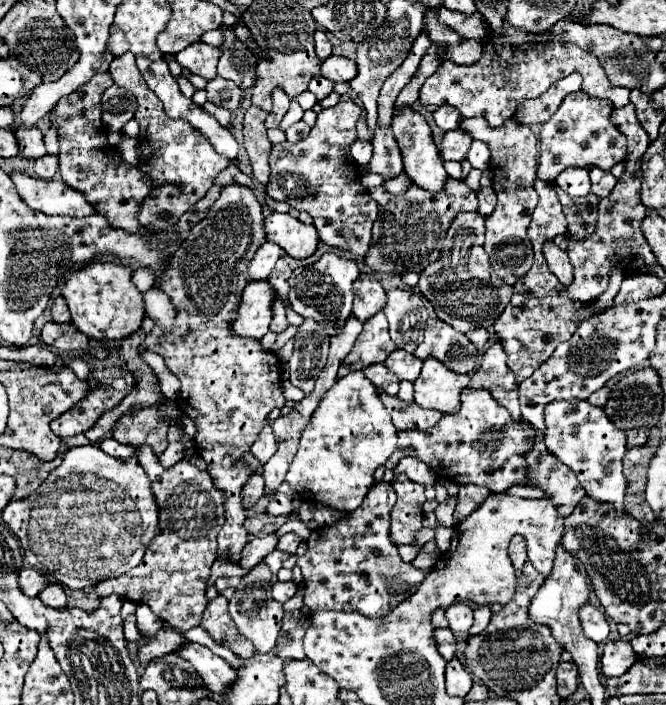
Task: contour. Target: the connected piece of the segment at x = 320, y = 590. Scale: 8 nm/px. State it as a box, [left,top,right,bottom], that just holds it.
[297,482,425,618]

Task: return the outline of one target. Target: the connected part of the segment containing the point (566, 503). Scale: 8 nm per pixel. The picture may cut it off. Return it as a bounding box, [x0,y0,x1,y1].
[525,430,585,518]

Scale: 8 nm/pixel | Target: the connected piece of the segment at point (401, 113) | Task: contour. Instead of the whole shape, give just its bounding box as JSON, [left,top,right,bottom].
[391,106,447,192]

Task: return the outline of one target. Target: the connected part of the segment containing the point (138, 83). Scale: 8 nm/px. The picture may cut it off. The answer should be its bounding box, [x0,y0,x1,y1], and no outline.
[109,52,229,232]

